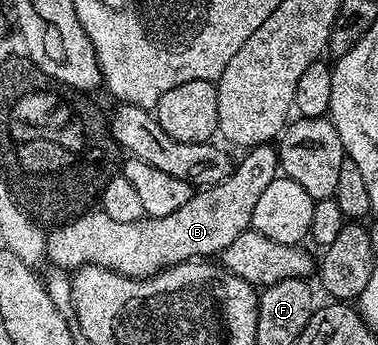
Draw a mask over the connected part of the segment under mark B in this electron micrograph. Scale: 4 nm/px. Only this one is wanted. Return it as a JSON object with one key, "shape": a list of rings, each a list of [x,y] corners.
{"shape":[[[274,144],[256,145],[248,153],[251,154],[240,165],[238,162],[233,172],[219,185],[192,192],[189,203],[177,207],[173,215],[147,217],[137,223],[116,223],[101,211],[88,211],[74,221],[52,228],[47,233],[47,261],[66,271],[80,269],[82,265],[103,265],[126,277],[151,277],[183,261],[211,259],[214,258],[214,253],[215,256],[222,254],[223,249],[229,247],[233,239],[237,239],[237,235],[251,228],[253,207],[257,207],[257,199],[261,199],[261,191],[265,191],[265,187],[269,187],[269,183],[273,183],[273,179],[280,172],[279,155]]]}

